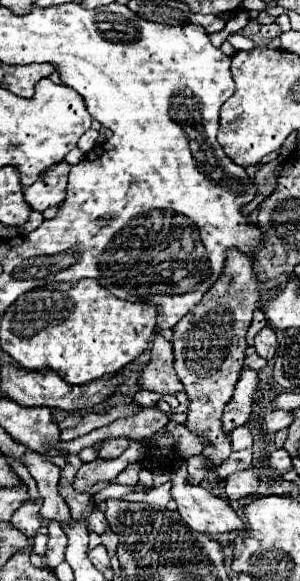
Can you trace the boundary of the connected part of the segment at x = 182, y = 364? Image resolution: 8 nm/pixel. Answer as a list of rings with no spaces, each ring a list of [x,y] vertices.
[[[229,248],[219,280],[211,286],[211,290],[203,296],[203,300],[195,308],[191,308],[191,312],[185,318],[181,318],[179,324],[173,328],[175,336],[171,342],[175,348],[175,372],[177,372],[179,380],[183,382],[185,392],[189,396],[189,412],[187,412],[185,426],[203,442],[201,456],[211,462],[209,474],[217,474],[215,468],[221,466],[223,460],[229,458],[229,454],[231,454],[231,440],[223,432],[221,414],[223,414],[223,408],[227,406],[227,402],[231,400],[233,388],[239,380],[239,374],[243,368],[243,358],[245,358],[245,348],[247,348],[245,334],[247,334],[247,328],[251,324],[253,310],[257,306],[259,306],[259,282],[257,282],[253,268],[251,268],[251,260],[241,250]]]

